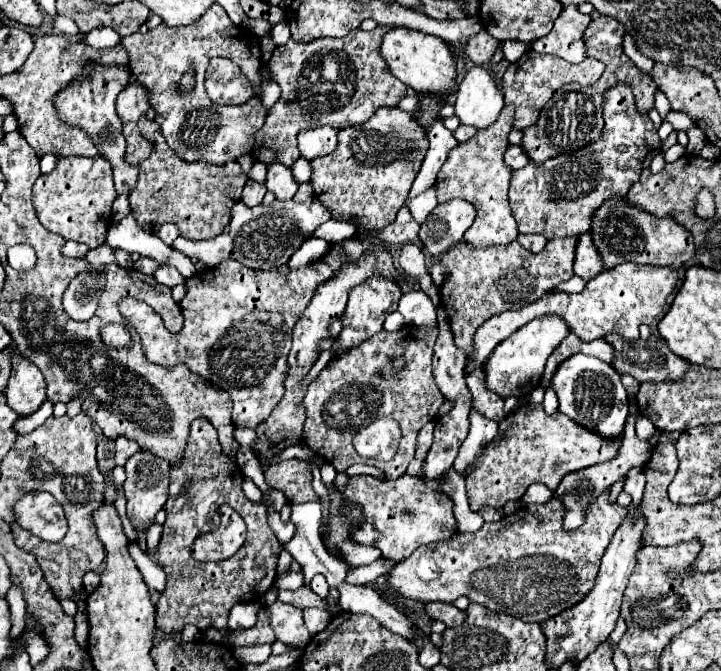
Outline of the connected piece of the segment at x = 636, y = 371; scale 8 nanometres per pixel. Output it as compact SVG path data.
M608 333L602 337L604 341L608 341L614 349L614 359L612 359L612 367L620 373L620 375L630 375L634 379L638 379L640 383L644 381L654 381L660 383L664 379L678 379L686 369L688 363L684 359L680 359L678 355L674 355L670 351L670 347L666 345L666 341L658 335L652 335L648 341L644 339L636 339L636 341L628 341L622 335L616 333Z

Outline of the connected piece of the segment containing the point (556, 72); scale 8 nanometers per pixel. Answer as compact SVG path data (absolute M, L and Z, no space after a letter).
M532 49L526 51L516 63L510 63L508 71L502 77L504 99L506 99L506 103L516 105L514 127L522 131L522 129L534 125L544 103L548 103L550 95L554 91L558 91L562 85L572 83L572 81L576 81L580 85L594 85L602 73L604 73L604 63L600 63L598 59L592 59L592 57L586 57L582 63L574 65L574 63L568 63L556 55L542 55Z

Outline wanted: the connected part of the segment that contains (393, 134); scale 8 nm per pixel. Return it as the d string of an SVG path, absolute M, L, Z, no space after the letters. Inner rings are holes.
M380 107L380 111L376 111L376 115L368 123L362 123L360 127L350 127L350 129L340 131L338 133L338 147L336 147L336 151L332 155L326 155L326 157L320 157L320 159L312 159L312 179L310 181L314 185L314 197L318 197L326 207L330 207L334 219L350 221L352 215L360 217L360 225L358 225L358 231L360 233L364 233L364 231L380 231L388 223L392 223L392 219L396 219L396 213L402 207L402 203L406 201L408 191L410 191L410 187L412 187L412 183L414 183L414 179L416 179L416 175L418 175L418 171L422 167L422 161L426 157L426 151L428 151L428 137L424 133L424 129L416 123L416 119L412 117L412 113L406 113L406 111L398 109L398 107Z

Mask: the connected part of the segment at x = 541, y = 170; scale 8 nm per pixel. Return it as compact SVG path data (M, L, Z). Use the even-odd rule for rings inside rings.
M618 83L604 91L604 129L598 141L564 155L556 155L546 159L542 165L534 165L532 161L512 173L510 179L510 207L512 215L518 223L520 233L540 233L546 239L554 237L568 237L568 235L582 235L590 229L592 217L596 209L612 197L626 197L628 189L640 179L640 173L650 167L652 159L662 151L662 141L656 133L654 123L648 115L642 115L636 109L636 101L632 89L626 83Z

